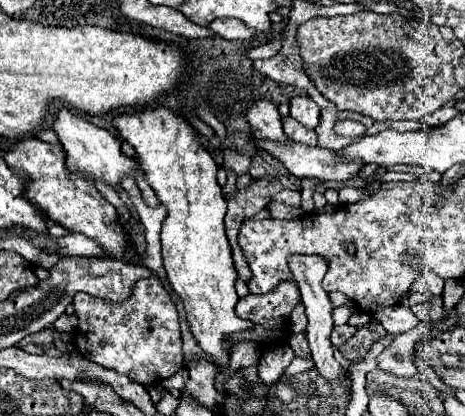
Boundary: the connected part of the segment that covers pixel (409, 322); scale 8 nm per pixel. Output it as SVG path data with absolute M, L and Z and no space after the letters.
M400 304L390 306L390 308L380 308L372 314L372 318L378 320L390 334L404 334L410 328L414 328L418 322L416 316L412 314L412 310L406 306L400 306Z

